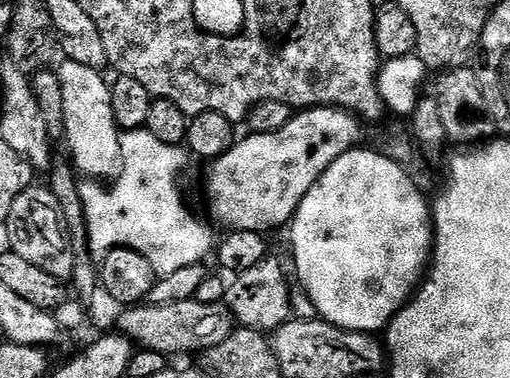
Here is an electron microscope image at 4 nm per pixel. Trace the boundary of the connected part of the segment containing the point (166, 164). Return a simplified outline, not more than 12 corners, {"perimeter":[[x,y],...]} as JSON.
{"perimeter":[[120,136],[112,186],[84,180],[88,249],[142,252],[157,275],[211,255],[184,207],[190,154]]}

